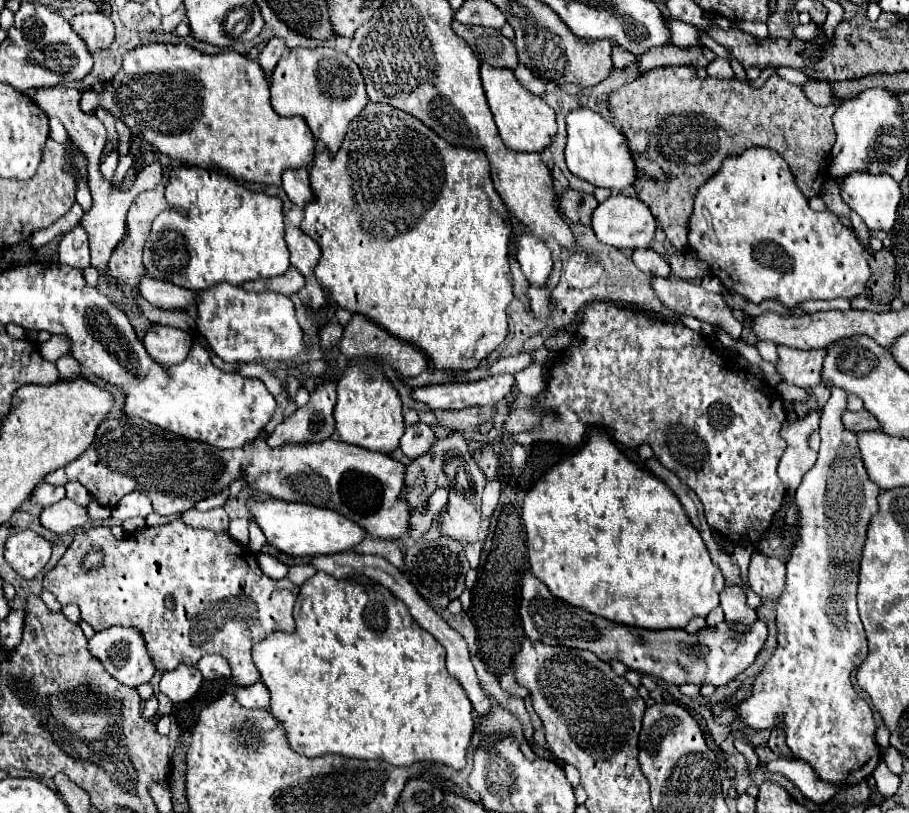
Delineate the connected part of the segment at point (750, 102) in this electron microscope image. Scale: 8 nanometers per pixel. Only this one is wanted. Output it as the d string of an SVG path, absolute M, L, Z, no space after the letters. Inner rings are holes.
M686 65L656 67L636 77L632 83L624 85L618 93L612 93L610 111L618 115L616 121L622 125L624 137L628 141L636 165L636 181L632 185L636 189L636 197L650 207L654 219L664 229L666 239L678 251L688 249L688 231L690 231L688 223L696 191L722 167L722 161L726 157L740 155L750 147L774 149L788 163L798 189L810 199L820 193L826 181L828 155L836 139L832 127L832 115L836 107L834 105L816 107L806 99L804 91L798 85L780 79L778 75L772 75L762 87L756 89L738 79L716 79L716 77L698 79L696 69Z

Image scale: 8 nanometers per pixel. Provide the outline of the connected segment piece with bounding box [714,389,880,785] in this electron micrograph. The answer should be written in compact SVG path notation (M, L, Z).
M832 389L832 395L824 409L820 411L820 453L814 467L804 475L796 489L796 517L798 517L798 541L786 561L786 585L778 599L778 647L774 655L766 661L762 671L752 683L752 693L740 705L722 709L714 715L718 725L730 725L736 719L746 727L782 729L786 735L786 745L796 759L806 761L814 773L834 785L856 785L872 775L880 763L880 747L876 745L876 723L872 709L852 687L852 669L858 669L868 657L868 643L862 621L856 607L856 587L858 569L862 559L862 547L866 541L866 531L874 513L878 513L878 493L880 487L868 481L864 463L860 461L860 451L856 445L856 435L844 429L840 417L846 411L846 393Z

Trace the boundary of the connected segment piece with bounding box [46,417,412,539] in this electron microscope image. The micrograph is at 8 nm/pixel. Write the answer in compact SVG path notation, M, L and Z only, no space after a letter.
M120 417L120 419L106 419L88 447L78 461L72 461L52 475L46 477L48 483L64 485L66 481L78 481L82 483L88 493L104 507L116 507L116 503L132 493L132 491L144 491L144 495L150 497L154 511L158 515L172 515L180 511L188 511L196 505L196 501L216 495L220 489L230 487L234 479L238 479L240 473L246 473L248 485L252 489L264 493L266 497L284 499L284 501L300 501L300 503L312 503L316 507L326 507L332 511L342 513L350 521L364 527L372 537L380 539L400 539L410 531L410 515L412 507L400 497L406 491L406 465L392 459L386 453L360 449L358 445L348 445L342 441L328 439L320 445L286 445L284 449L268 449L266 447L266 433L256 437L252 443L244 445L244 449L212 449L210 445L204 445L200 441L188 441L184 437L176 437L174 433L168 433L164 429L156 429L156 425L148 425L148 421L140 421L138 417Z

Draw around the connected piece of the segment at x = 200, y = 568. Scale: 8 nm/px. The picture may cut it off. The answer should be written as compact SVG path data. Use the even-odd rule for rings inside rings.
M180 519L160 527L144 525L122 541L112 535L110 527L78 529L64 557L44 575L42 585L46 591L54 593L62 605L76 603L82 621L86 621L94 631L104 631L114 625L138 629L144 635L148 655L152 655L150 659L156 669L172 671L178 665L196 665L204 655L216 653L228 659L232 683L238 687L254 685L260 677L252 659L252 647L270 633L294 631L292 609L298 597L298 585L290 583L286 577L280 581L266 577L258 567L256 555L246 545L236 543L228 533L194 529ZM90 551L100 551L104 555L96 571L84 571L84 557ZM168 595L176 597L176 611L166 607L164 599ZM244 603L248 603L248 609L240 613Z

